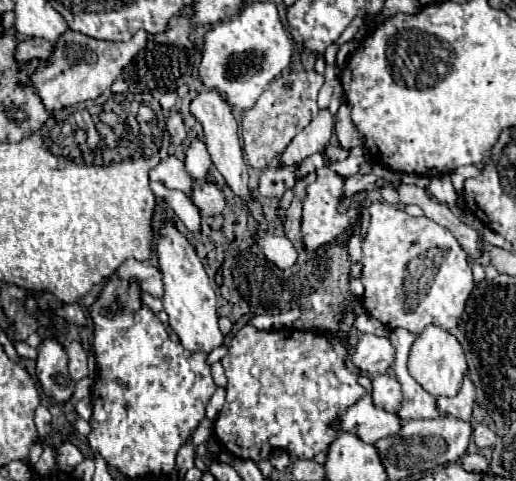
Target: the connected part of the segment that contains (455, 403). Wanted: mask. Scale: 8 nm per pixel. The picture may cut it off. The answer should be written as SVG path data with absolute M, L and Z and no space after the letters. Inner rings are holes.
M465 378L461 390L457 396L453 398L437 398L437 410L441 416L453 416L459 420L469 420L471 418L471 408L475 402L475 392L473 392L473 384L469 378Z

